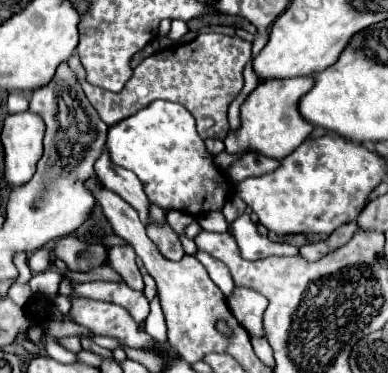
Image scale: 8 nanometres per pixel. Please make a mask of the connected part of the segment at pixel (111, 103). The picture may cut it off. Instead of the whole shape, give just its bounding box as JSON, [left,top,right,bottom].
[82,32,252,140]

